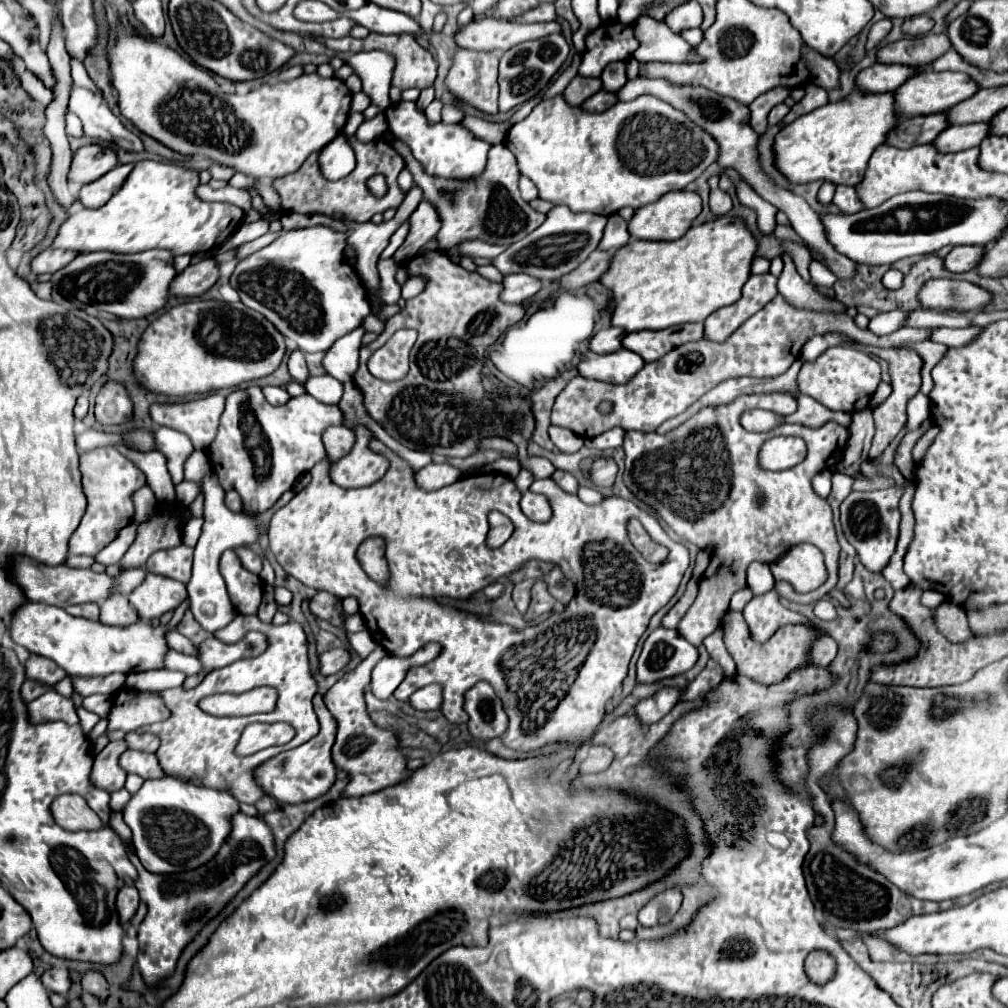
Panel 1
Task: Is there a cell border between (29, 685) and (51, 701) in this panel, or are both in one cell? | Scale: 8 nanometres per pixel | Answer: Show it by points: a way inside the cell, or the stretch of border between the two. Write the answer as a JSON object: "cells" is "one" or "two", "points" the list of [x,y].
{"cells":"two","points":[[28,704],[31,701],[38,699],[41,695],[43,695],[43,693],[46,693],[48,690],[50,690],[50,688]]}

